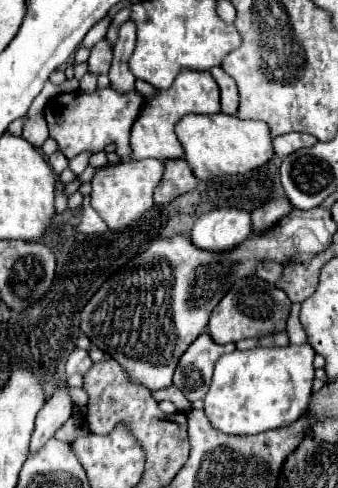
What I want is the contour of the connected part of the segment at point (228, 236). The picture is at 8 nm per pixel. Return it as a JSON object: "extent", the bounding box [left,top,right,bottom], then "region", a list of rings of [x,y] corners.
{"extent":[191,207,251,251],"region":[[[219,207],[203,213],[193,229],[191,239],[197,247],[209,251],[231,249],[251,233],[251,213],[239,207]]]}

